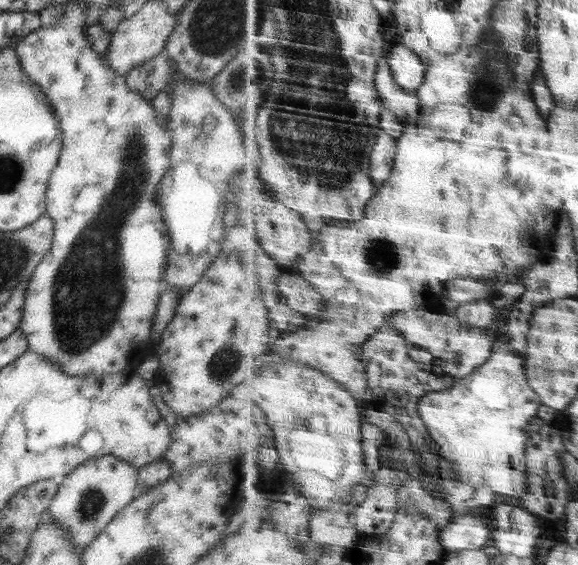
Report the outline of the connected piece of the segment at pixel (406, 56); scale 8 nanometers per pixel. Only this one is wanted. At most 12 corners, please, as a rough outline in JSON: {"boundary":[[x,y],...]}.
{"boundary":[[399,42],[388,54],[395,80],[405,90],[421,88],[427,66]]}

